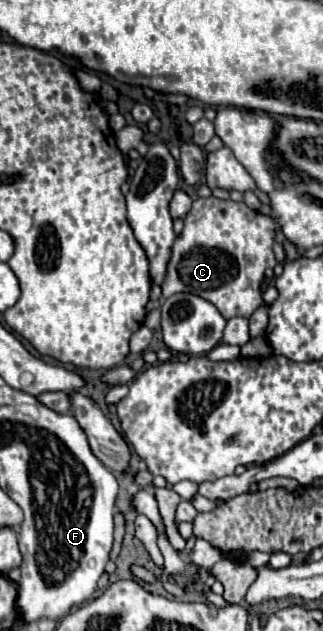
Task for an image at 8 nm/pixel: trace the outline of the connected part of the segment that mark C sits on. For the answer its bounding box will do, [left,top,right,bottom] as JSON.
[162,196,276,318]

